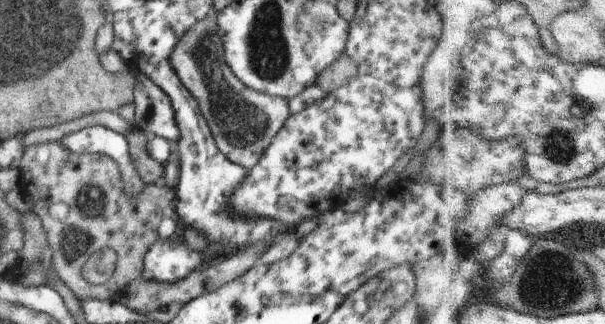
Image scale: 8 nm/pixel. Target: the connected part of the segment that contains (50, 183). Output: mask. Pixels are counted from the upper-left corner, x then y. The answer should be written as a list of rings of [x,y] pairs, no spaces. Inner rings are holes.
[[[58,140],[26,148],[21,155],[18,170],[20,172],[19,190],[33,198],[36,218],[40,221],[48,238],[51,270],[61,282],[67,284],[69,290],[77,294],[77,298],[85,299],[91,296],[116,300],[119,292],[126,289],[134,278],[142,276],[144,256],[151,245],[160,239],[158,226],[164,219],[161,210],[163,206],[161,196],[171,198],[173,196],[171,187],[167,187],[163,182],[147,184],[141,194],[131,196],[125,192],[119,165],[110,156],[94,151],[72,153],[65,149]],[[107,246],[115,250],[117,254],[116,270],[102,285],[89,283],[81,276],[81,268],[87,264],[91,254],[95,254],[96,250],[107,250]]]

